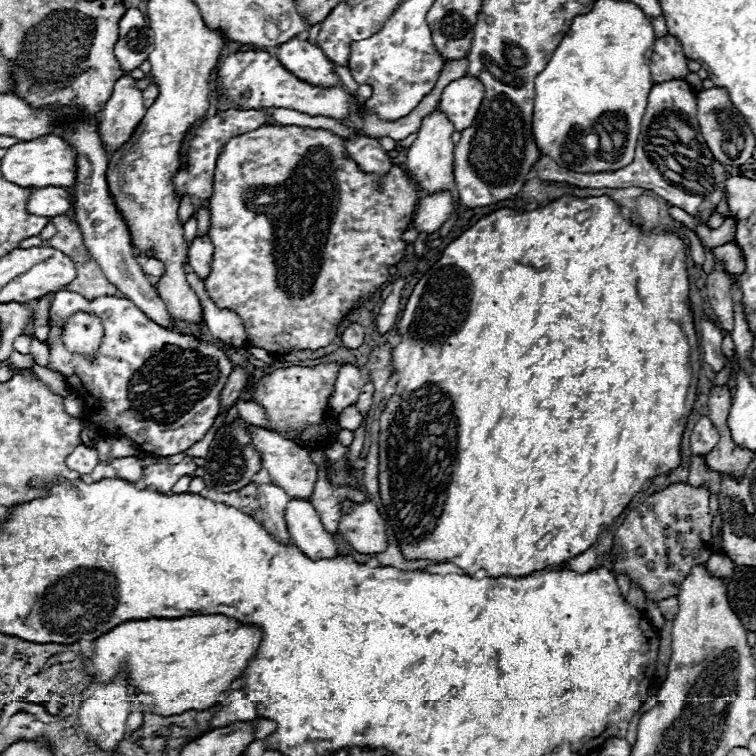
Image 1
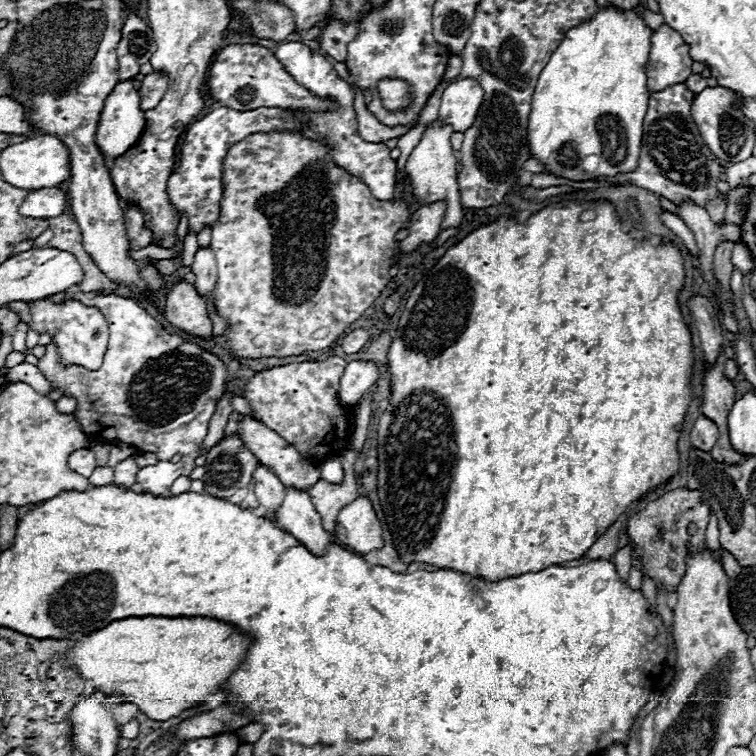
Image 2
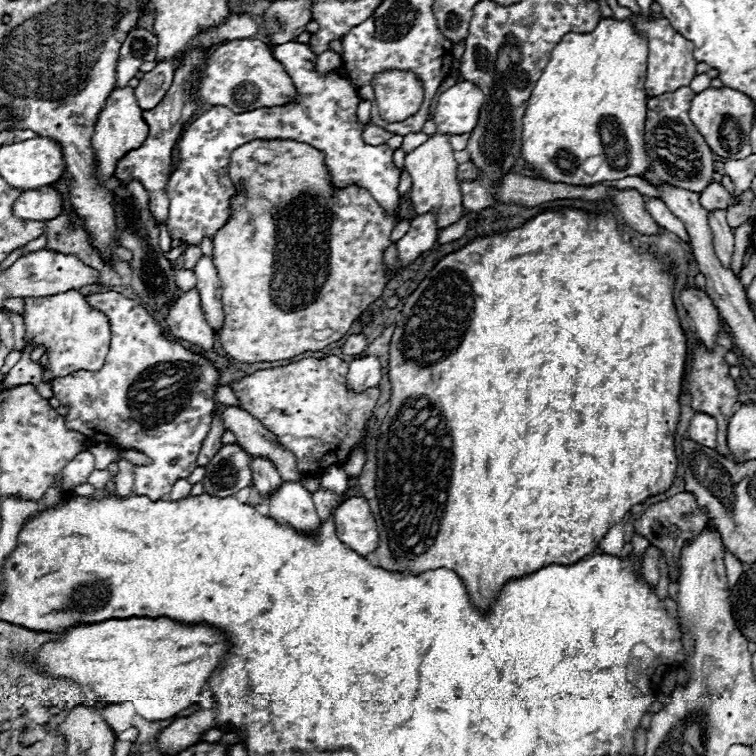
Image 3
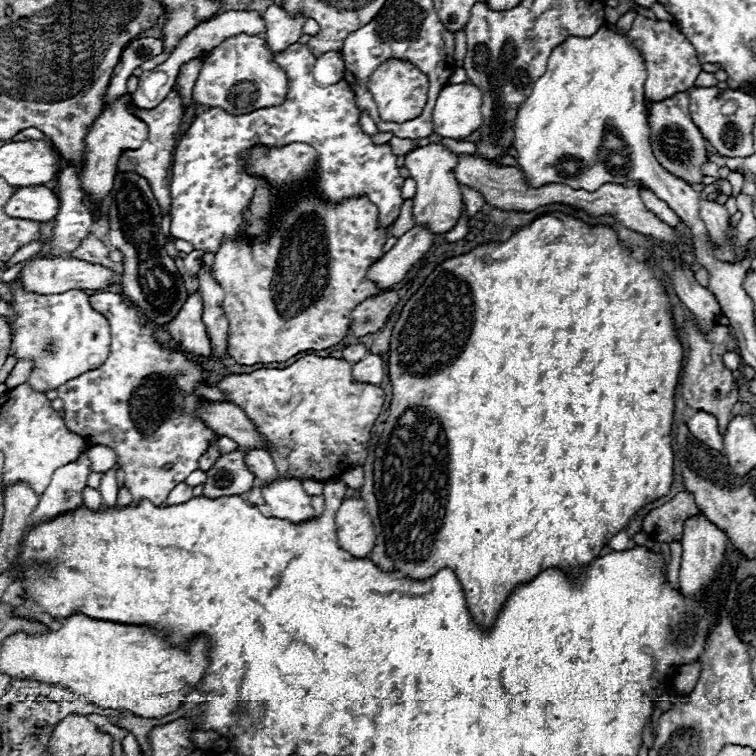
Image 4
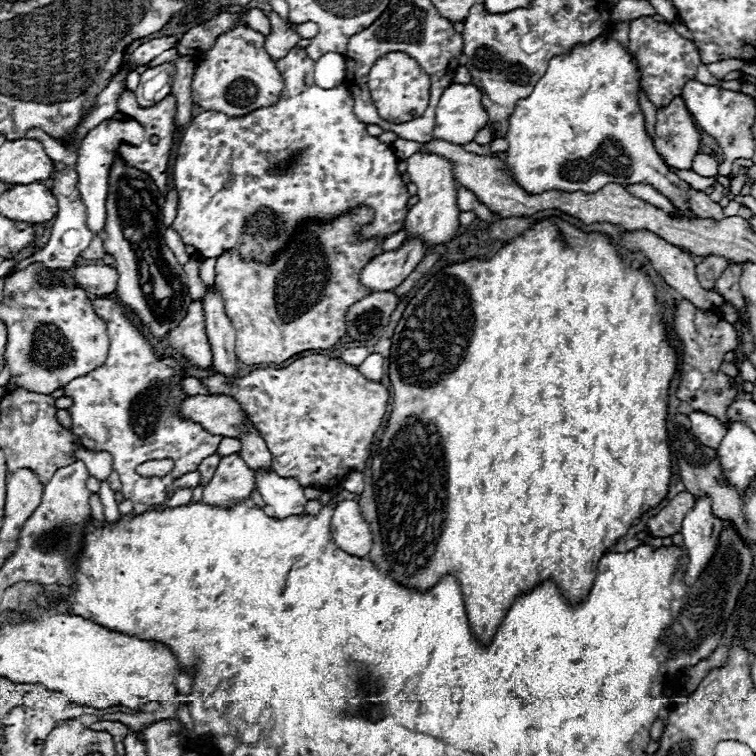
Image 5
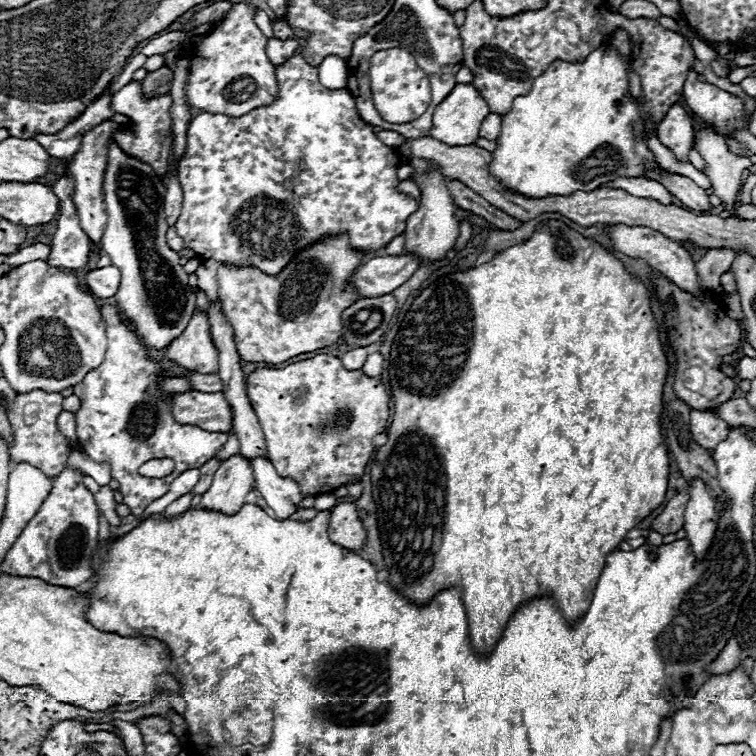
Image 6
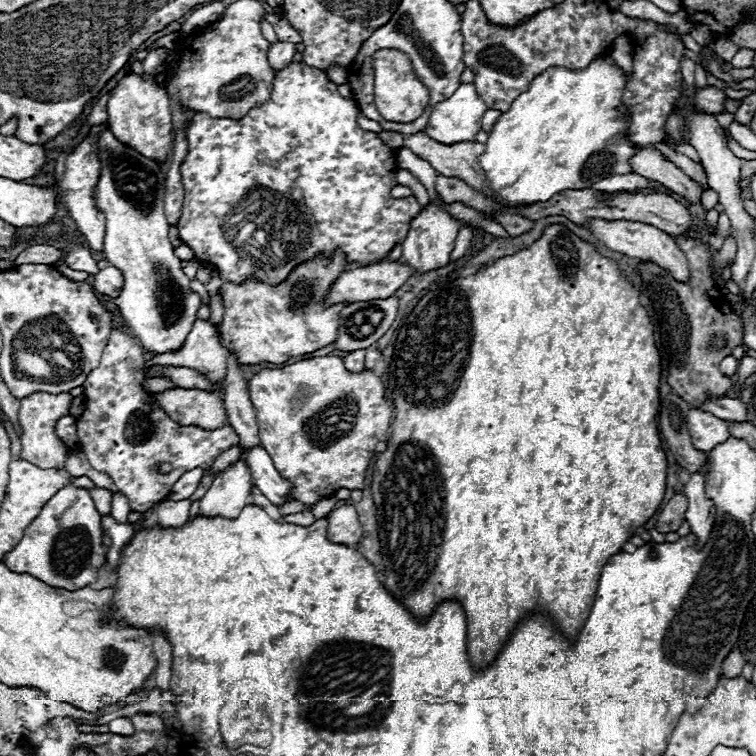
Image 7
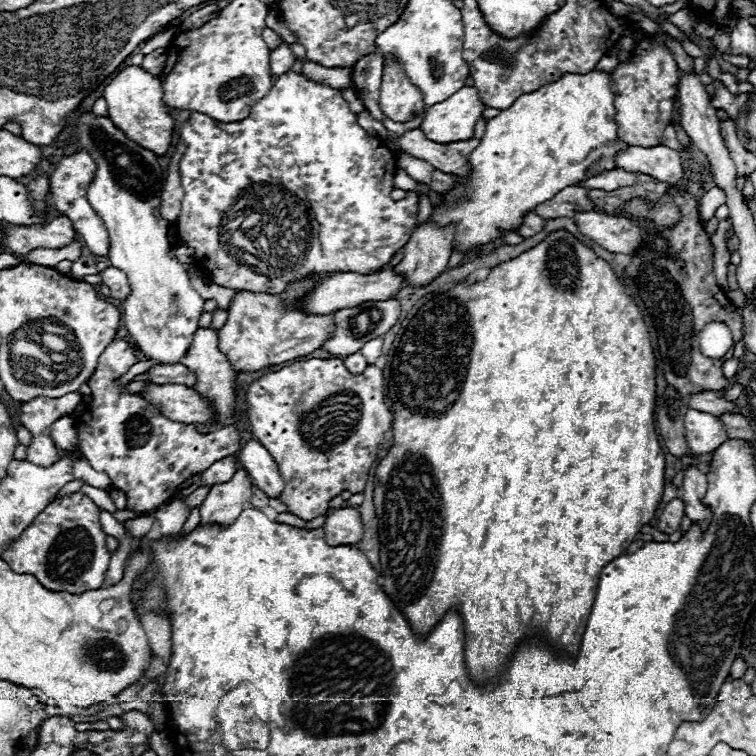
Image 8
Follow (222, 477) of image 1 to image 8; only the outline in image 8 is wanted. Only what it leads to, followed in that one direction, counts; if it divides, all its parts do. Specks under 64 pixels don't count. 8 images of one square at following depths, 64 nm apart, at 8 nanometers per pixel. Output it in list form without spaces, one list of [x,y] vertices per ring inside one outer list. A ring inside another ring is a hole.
[[[238,468],[234,476],[224,484],[214,484],[206,494],[204,502],[200,504],[202,522],[218,522],[218,524],[232,524],[242,508],[248,506],[252,496],[252,482],[244,468]]]

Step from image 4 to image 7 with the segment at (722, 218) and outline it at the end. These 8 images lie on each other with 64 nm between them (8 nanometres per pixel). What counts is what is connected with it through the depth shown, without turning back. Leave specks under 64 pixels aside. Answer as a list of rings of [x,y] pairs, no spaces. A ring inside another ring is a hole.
[[[642,148],[632,160],[632,170],[640,176],[646,176],[648,180],[658,180],[668,190],[678,194],[688,204],[700,204],[702,200],[702,188],[690,180],[682,170],[678,170],[672,162],[664,160],[660,152],[654,148]]]

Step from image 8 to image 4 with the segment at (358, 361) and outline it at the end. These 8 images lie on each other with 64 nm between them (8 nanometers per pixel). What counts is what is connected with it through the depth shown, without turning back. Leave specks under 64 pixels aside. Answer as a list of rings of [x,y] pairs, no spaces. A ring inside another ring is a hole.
[[[362,342],[350,344],[350,346],[346,346],[346,348],[342,350],[342,356],[344,356],[346,360],[350,360],[350,362],[358,362],[358,360],[362,360],[366,354],[368,354],[368,348],[366,348],[366,344],[362,344]]]

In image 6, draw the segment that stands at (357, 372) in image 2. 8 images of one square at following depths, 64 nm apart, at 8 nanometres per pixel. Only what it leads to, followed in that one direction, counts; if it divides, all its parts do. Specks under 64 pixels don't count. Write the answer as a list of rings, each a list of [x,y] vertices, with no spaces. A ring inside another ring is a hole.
[[[374,352],[374,354],[370,354],[366,358],[366,362],[362,366],[362,372],[366,372],[366,376],[374,376],[376,378],[376,376],[382,374],[382,362],[384,362],[382,354],[380,352]]]

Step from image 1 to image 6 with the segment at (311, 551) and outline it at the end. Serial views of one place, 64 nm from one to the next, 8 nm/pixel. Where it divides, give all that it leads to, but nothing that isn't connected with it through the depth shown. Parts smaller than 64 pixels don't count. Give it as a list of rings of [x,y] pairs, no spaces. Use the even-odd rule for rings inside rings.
[[[258,458],[252,462],[254,468],[254,486],[266,500],[266,504],[276,512],[278,518],[288,518],[298,512],[298,504],[302,502],[302,492],[298,482],[290,478],[278,476],[270,460]]]

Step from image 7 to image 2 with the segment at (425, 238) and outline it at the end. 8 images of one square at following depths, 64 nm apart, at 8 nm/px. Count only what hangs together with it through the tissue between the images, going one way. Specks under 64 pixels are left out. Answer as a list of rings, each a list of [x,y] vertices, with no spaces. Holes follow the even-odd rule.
[[[434,120],[422,134],[422,140],[418,142],[418,146],[410,152],[408,160],[406,160],[406,176],[410,178],[410,186],[414,192],[414,198],[420,202],[436,202],[436,200],[446,200],[448,202],[448,210],[444,214],[442,220],[442,230],[448,228],[456,228],[462,222],[462,204],[460,204],[460,192],[458,192],[458,160],[454,158],[454,150],[450,144],[450,136],[452,136],[452,128],[450,126],[442,126],[440,120]]]

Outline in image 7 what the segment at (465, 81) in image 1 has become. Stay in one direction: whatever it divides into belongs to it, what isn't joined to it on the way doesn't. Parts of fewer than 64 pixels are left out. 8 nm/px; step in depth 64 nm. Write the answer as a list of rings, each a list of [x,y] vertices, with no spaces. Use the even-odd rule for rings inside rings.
[[[460,84],[448,100],[434,106],[424,132],[442,144],[474,142],[486,110],[488,108],[476,88],[472,84]]]

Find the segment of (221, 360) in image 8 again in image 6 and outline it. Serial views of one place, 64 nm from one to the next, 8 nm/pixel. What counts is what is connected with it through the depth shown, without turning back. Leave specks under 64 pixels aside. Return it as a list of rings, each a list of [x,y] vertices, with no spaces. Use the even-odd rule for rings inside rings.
[[[196,308],[184,332],[176,340],[172,340],[168,358],[200,374],[218,372],[218,352],[212,344],[210,324],[202,310]]]

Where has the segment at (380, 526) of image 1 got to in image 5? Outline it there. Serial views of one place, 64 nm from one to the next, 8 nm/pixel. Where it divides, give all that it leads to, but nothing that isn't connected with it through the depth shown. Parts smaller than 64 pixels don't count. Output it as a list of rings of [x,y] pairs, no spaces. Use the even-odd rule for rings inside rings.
[[[344,500],[332,516],[332,536],[338,548],[352,556],[366,556],[372,548],[372,530],[360,512],[356,500]]]

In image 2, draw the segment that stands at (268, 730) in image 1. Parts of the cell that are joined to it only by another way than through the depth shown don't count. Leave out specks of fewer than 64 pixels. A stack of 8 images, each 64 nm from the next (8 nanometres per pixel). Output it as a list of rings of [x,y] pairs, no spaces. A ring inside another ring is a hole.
[[[250,722],[248,726],[244,726],[244,728],[240,728],[240,736],[246,740],[246,742],[250,742],[250,744],[254,744],[262,734],[264,734],[264,724],[256,724],[256,722]]]

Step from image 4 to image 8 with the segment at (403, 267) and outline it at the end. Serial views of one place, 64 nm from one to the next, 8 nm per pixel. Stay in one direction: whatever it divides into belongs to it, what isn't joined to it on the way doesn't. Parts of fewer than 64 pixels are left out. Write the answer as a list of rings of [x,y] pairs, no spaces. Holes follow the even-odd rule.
[[[380,268],[376,272],[370,274],[358,274],[358,272],[338,272],[332,274],[330,278],[326,278],[324,282],[320,282],[314,292],[302,300],[302,306],[312,312],[312,314],[330,314],[334,310],[342,310],[342,308],[354,308],[358,304],[364,302],[372,302],[372,300],[388,300],[392,298],[400,286],[404,284],[404,276],[396,274],[394,268]]]

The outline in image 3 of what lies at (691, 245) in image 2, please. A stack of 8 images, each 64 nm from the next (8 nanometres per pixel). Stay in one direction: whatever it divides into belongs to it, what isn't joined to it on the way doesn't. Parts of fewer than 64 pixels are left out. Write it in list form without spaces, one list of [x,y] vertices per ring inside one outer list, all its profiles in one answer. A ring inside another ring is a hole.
[[[650,198],[650,200],[646,202],[646,208],[648,208],[648,212],[652,214],[652,218],[654,218],[662,228],[666,228],[668,232],[676,234],[680,240],[684,240],[684,242],[690,244],[690,236],[688,236],[684,224],[682,224],[682,220],[676,218],[676,216],[668,210],[668,206],[666,206],[662,200]]]

